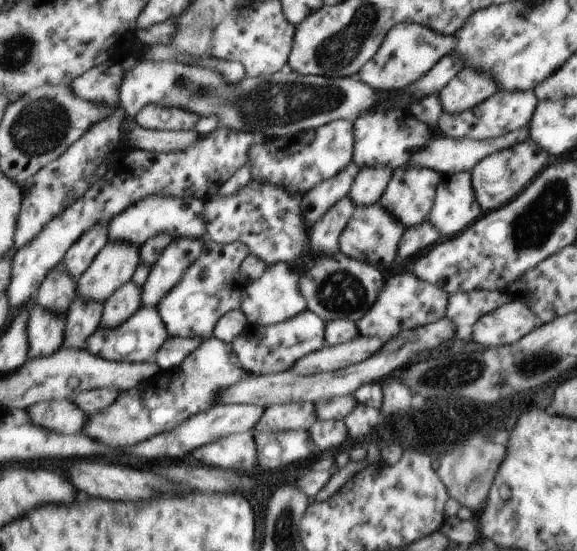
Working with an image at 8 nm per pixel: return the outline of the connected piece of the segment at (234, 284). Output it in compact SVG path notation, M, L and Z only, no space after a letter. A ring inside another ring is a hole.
M211 238L206 239L201 256L187 268L183 280L159 302L159 314L171 337L211 338L219 320L227 312L238 312L241 309L243 288L246 288L248 282L241 276L240 270L241 264L249 255L246 244L224 245Z

